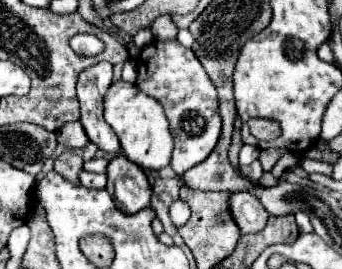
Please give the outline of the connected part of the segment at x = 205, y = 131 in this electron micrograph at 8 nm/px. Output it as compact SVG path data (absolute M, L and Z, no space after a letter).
M153 40L137 58L135 84L147 96L159 100L165 108L175 140L175 150L169 162L175 174L183 174L185 170L203 162L219 140L221 116L217 108L217 90L205 74L201 62L195 58L193 50L181 46L179 40Z

